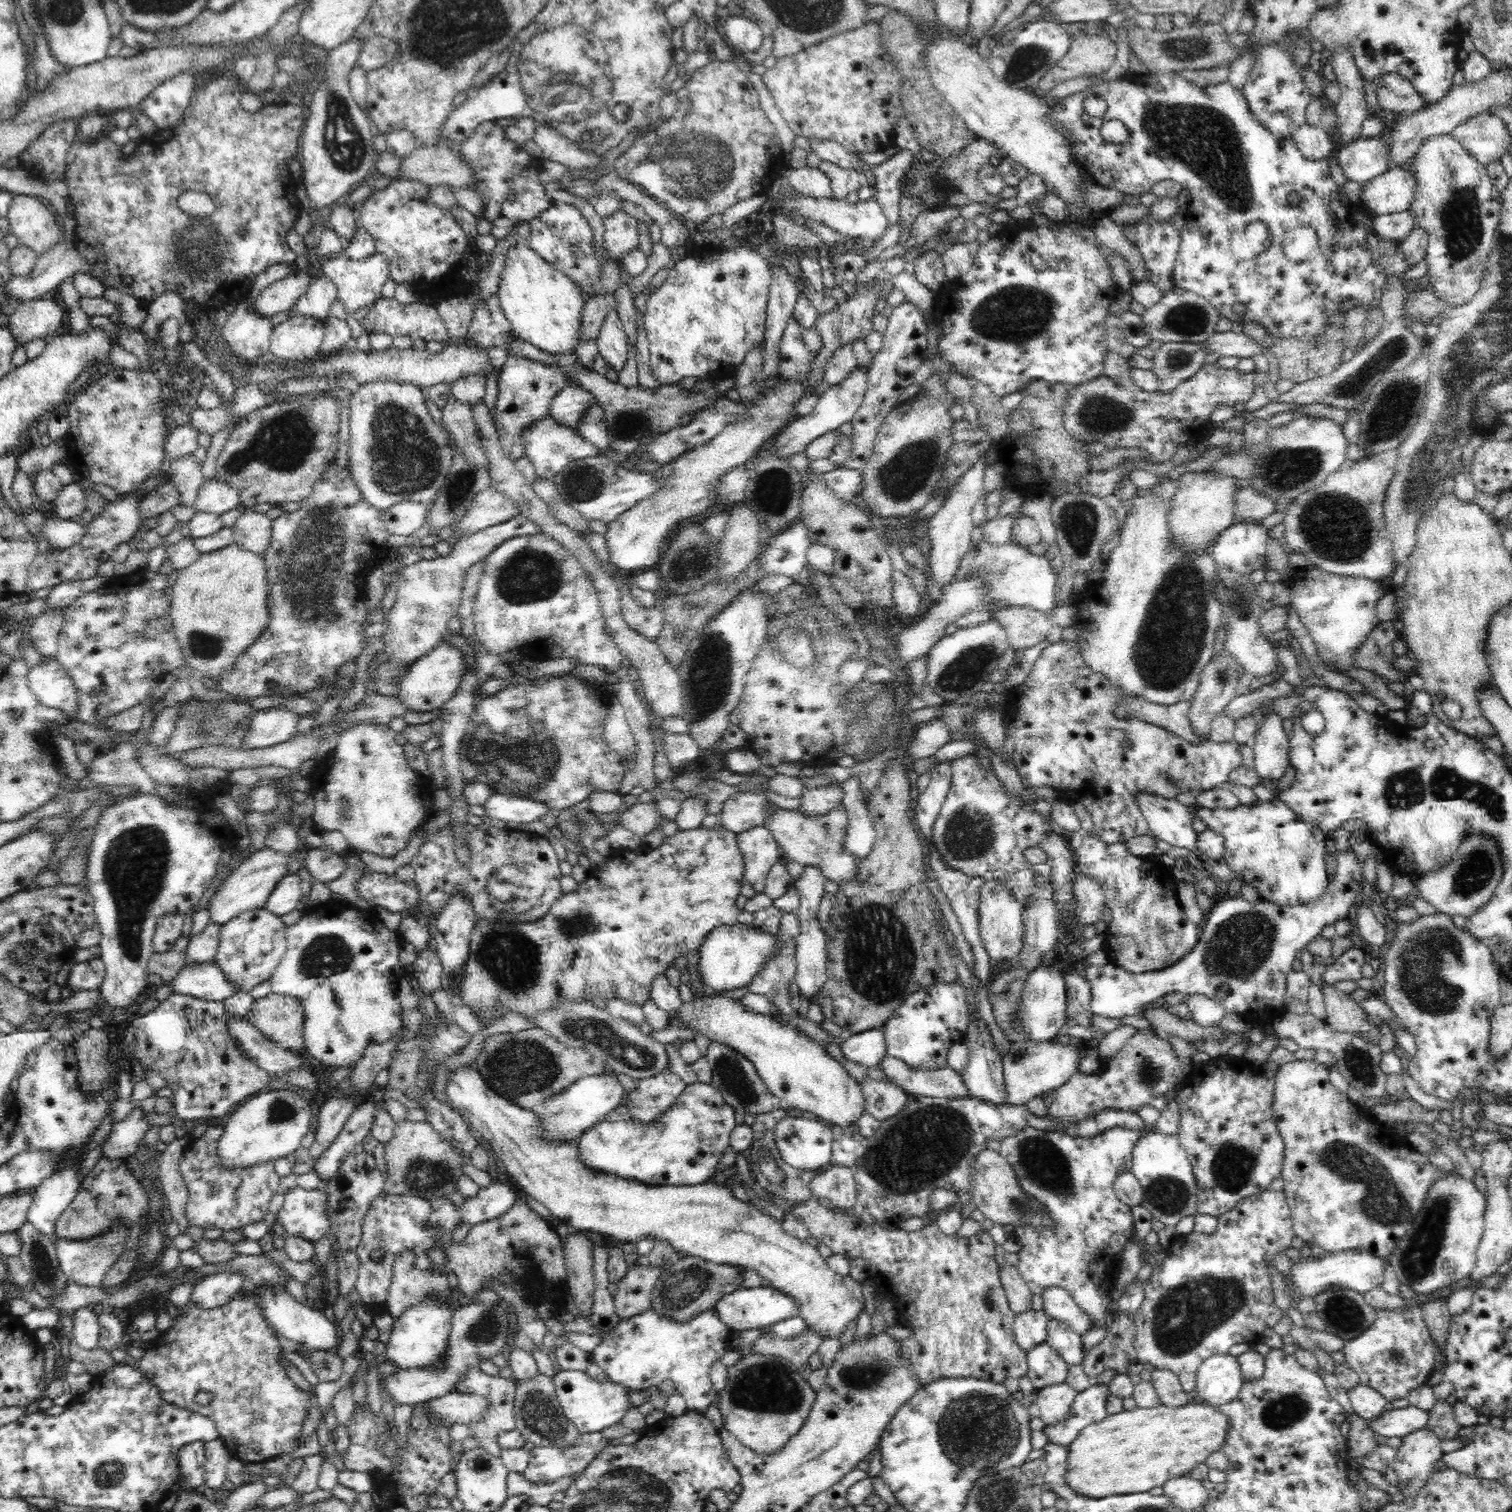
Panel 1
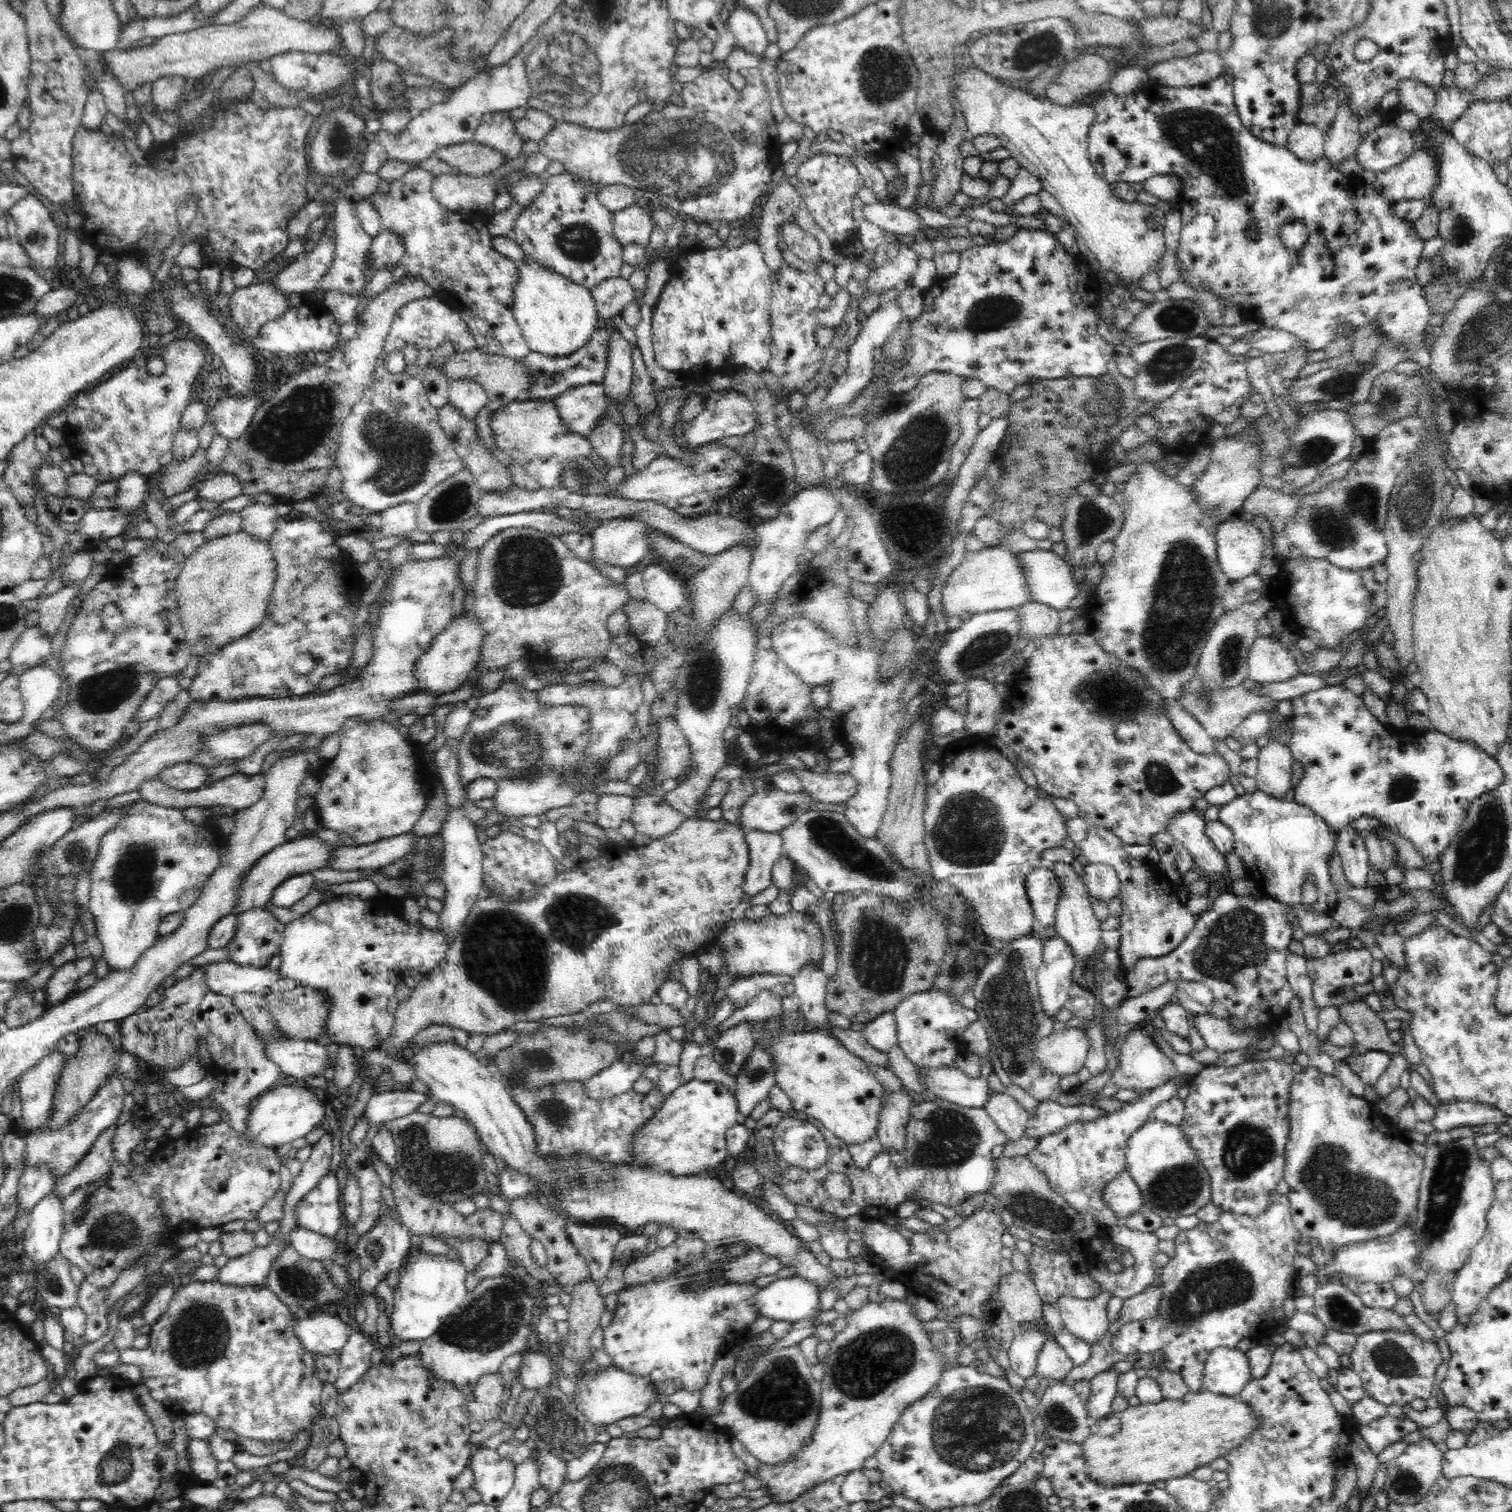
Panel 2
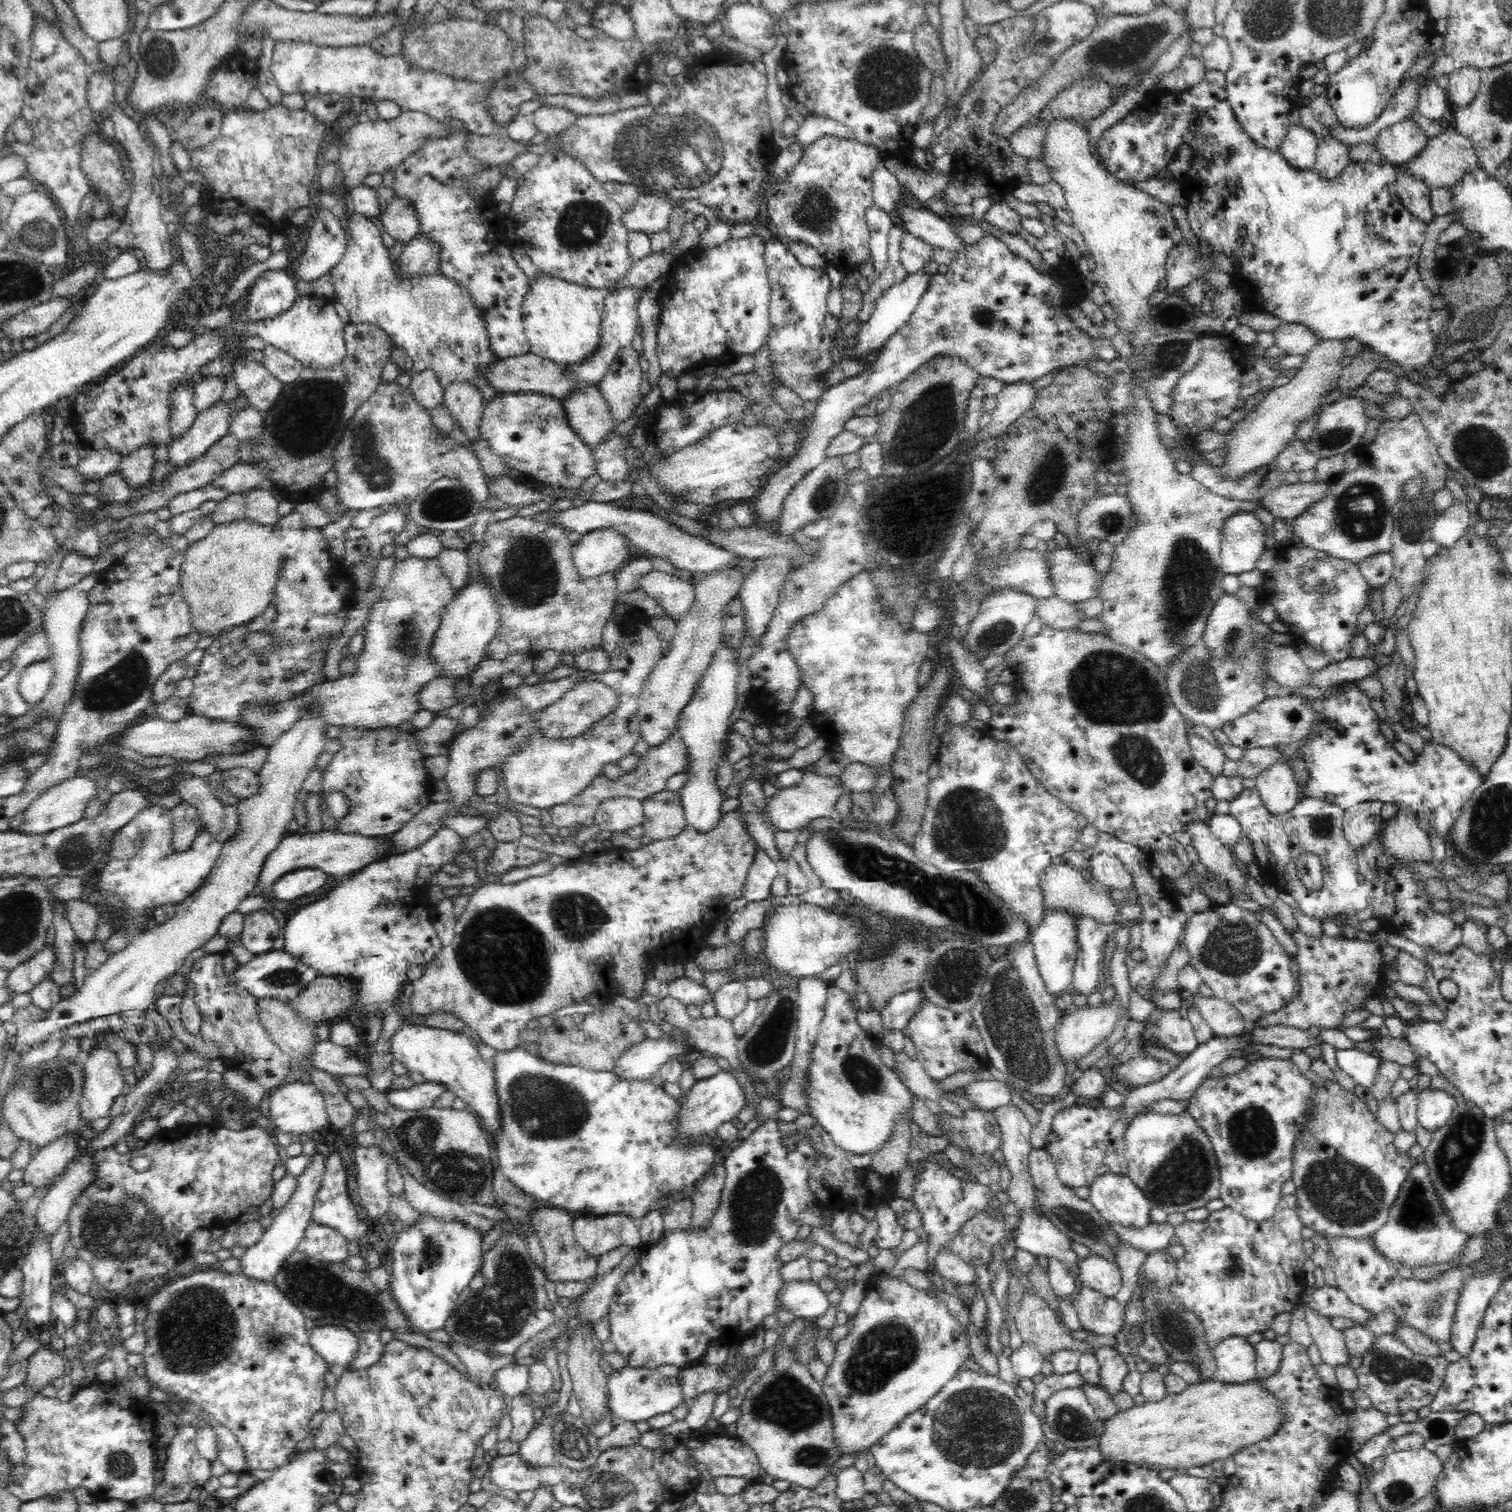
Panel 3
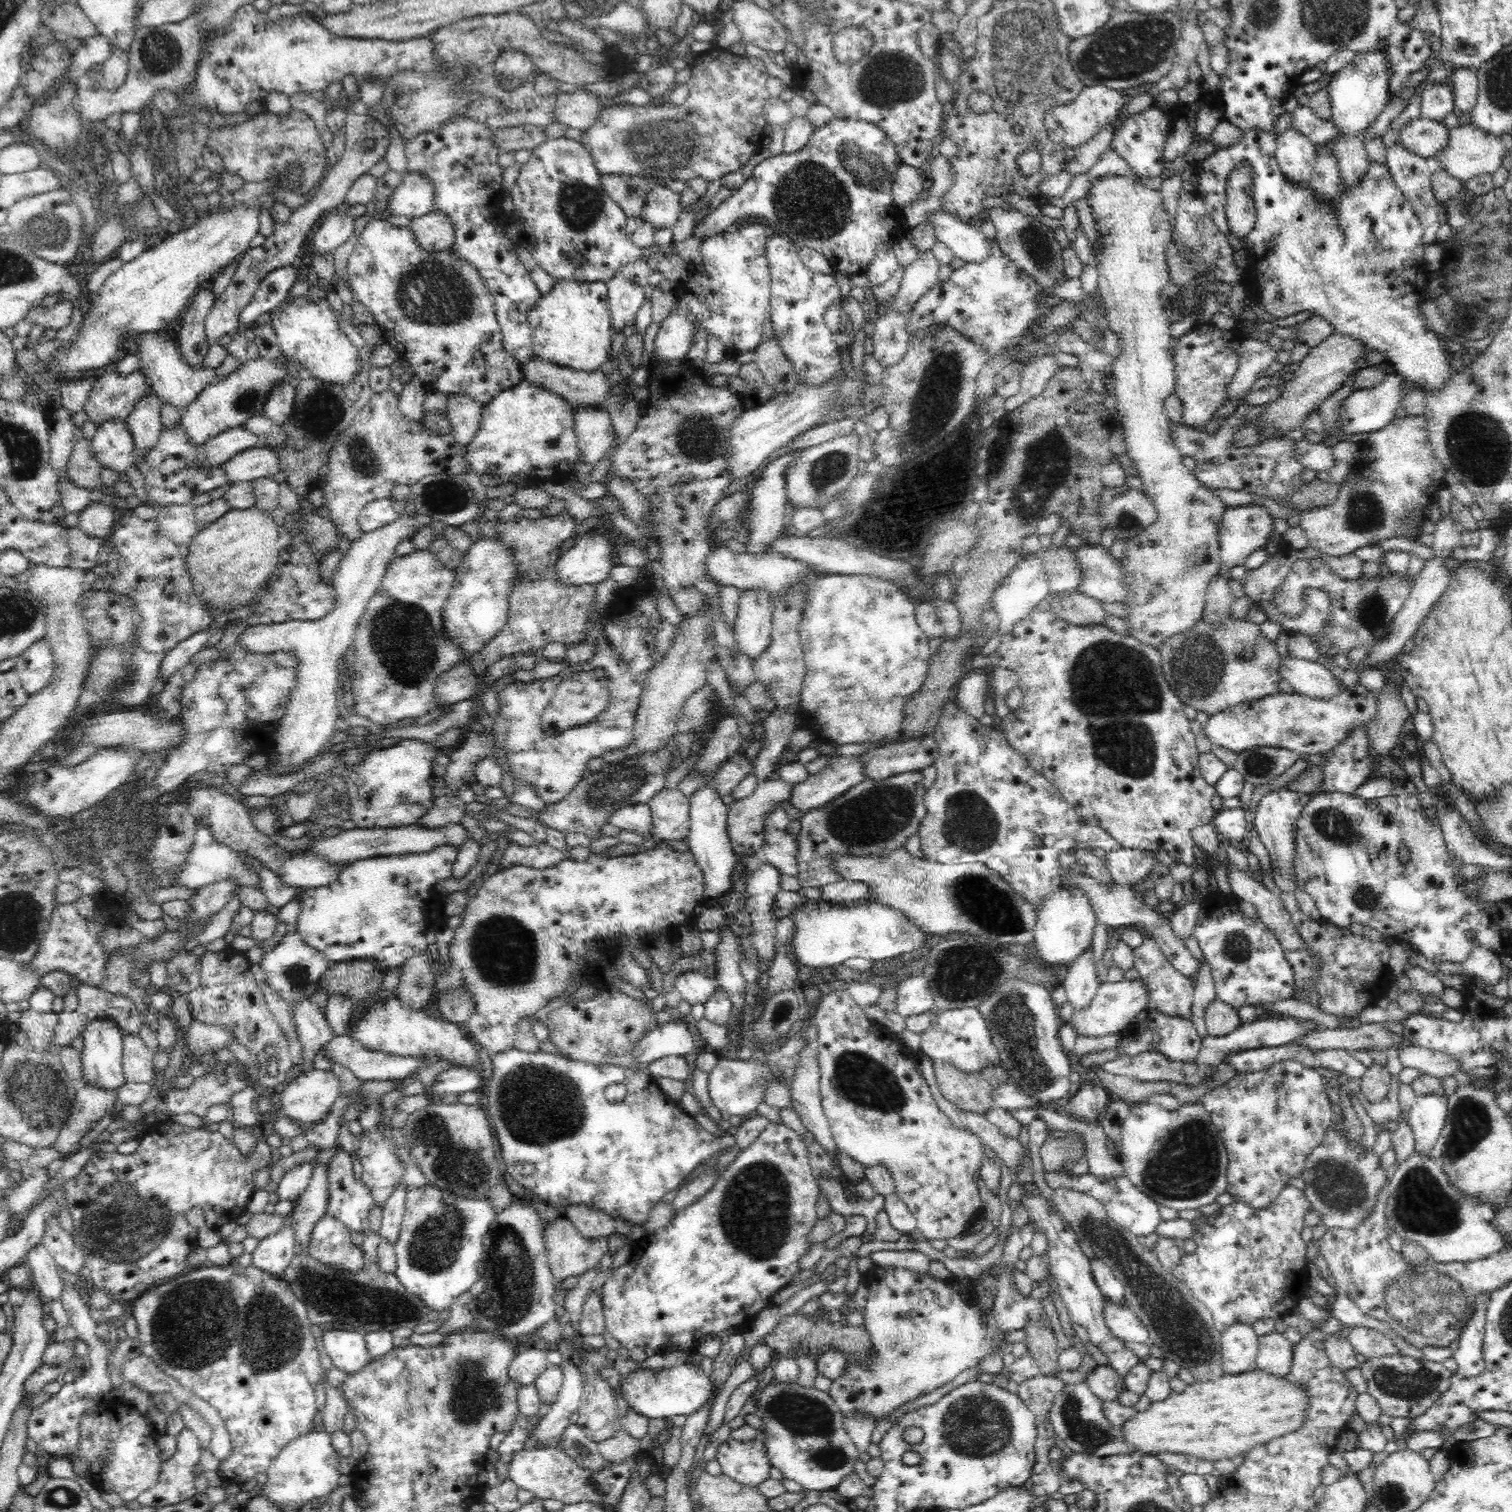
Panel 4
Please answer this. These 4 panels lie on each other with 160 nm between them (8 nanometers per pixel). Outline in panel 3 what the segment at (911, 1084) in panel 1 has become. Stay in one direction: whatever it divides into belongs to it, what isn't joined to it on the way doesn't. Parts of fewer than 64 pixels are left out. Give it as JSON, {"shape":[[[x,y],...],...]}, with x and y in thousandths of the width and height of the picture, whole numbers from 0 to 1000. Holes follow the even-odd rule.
{"shape":[[[659,714],[647,714],[637,719],[638,721],[635,725],[645,729],[647,733],[651,735],[656,735],[669,729],[668,719]]]}

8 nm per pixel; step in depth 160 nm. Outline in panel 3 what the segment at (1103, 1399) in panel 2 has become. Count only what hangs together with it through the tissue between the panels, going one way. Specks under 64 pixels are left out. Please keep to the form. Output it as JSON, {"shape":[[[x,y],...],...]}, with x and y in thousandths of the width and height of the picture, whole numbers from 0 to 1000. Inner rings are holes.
{"shape":[[[728,891],[724,894],[728,901],[728,917],[734,923],[742,920],[743,913],[746,909],[746,902],[738,892]]]}

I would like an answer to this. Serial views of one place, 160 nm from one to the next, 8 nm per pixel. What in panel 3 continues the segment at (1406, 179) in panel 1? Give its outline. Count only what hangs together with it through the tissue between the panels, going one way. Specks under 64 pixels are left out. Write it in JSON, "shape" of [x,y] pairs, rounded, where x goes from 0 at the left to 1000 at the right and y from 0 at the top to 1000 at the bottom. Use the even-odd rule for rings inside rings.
{"shape":[[[960,83],[956,85],[952,89],[945,92],[942,99],[937,104],[934,104],[927,110],[930,110],[930,113],[933,116],[942,120],[947,126],[948,124],[959,124],[963,122],[963,119],[966,119],[967,115],[972,114],[974,111],[978,111],[979,108],[972,93]]]}

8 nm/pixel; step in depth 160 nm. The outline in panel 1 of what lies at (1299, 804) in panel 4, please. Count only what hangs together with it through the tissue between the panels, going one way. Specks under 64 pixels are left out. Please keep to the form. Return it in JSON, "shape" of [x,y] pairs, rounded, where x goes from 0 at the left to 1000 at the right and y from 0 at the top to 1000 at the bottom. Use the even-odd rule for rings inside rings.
{"shape":[[[843,470],[836,472],[836,479],[828,488],[829,507],[835,518],[843,520],[854,507],[853,488],[849,484],[848,474]]]}

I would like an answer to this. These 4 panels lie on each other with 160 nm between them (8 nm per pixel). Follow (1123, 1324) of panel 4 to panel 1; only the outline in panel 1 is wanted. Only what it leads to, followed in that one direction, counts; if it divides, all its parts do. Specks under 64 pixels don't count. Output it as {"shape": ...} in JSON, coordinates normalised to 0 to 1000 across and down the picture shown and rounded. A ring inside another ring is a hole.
{"shape":[[[694,851],[688,856],[690,868],[694,872],[704,875],[706,878],[715,884],[723,879],[721,870],[714,866],[706,854]]]}

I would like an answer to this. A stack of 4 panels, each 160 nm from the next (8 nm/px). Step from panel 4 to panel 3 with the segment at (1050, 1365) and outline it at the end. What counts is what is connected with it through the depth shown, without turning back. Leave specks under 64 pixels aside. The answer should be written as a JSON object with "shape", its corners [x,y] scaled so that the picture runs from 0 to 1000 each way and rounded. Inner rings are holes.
{"shape":[[[677,853],[675,866],[671,874],[677,888],[683,889],[691,899],[696,894],[706,892],[722,896],[722,890],[717,886],[710,886],[699,874],[699,869],[687,856],[681,856]]]}

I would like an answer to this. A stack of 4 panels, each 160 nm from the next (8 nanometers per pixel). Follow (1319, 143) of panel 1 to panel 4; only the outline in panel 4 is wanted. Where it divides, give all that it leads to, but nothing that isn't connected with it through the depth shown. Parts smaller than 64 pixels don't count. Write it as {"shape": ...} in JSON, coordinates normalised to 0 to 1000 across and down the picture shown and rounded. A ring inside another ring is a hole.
{"shape":[[[854,83],[845,89],[843,104],[847,114],[856,122],[865,122],[868,116],[870,96]]]}

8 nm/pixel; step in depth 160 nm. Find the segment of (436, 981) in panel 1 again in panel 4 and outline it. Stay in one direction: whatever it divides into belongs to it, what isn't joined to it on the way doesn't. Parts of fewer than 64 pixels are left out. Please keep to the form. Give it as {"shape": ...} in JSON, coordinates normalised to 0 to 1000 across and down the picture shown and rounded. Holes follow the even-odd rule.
{"shape":[[[294,559],[284,563],[237,569],[226,574],[224,581],[220,585],[203,588],[188,585],[184,577],[174,573],[171,575],[172,588],[176,592],[180,602],[194,595],[196,591],[199,593],[196,612],[193,614],[198,617],[204,626],[214,631],[219,638],[234,634],[247,634],[249,640],[251,640],[251,642],[255,646],[258,642],[262,640],[266,640],[267,636],[272,632],[281,630],[284,624],[288,623],[288,617],[295,613],[292,602],[292,595],[294,593],[288,589],[288,585],[291,582],[299,580],[300,573],[304,563],[304,562]]]}

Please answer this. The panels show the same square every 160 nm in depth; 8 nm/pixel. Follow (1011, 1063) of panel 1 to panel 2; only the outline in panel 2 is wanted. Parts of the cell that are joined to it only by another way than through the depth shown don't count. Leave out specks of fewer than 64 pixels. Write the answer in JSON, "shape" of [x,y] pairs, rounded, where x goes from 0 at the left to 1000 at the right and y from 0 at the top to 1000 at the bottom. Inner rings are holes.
{"shape":[[[716,677],[707,681],[699,679],[694,685],[685,690],[684,698],[692,708],[702,713],[705,710],[712,710],[718,705],[720,692]]]}

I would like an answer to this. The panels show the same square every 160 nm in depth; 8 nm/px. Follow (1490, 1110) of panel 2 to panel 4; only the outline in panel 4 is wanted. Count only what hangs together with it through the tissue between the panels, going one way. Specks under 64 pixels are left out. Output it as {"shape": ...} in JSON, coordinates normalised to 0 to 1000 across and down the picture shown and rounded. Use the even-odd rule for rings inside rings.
{"shape":[[[944,723],[937,726],[932,734],[932,744],[933,745],[936,759],[938,763],[945,764],[955,746],[958,733],[958,726]]]}

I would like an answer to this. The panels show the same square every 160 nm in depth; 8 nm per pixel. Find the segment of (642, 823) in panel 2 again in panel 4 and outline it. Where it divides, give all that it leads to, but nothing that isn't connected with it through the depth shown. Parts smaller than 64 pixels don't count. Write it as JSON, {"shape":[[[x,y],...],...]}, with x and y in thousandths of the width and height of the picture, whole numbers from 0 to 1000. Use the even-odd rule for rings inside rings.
{"shape":[[[448,521],[438,522],[428,530],[431,536],[430,554],[438,556],[453,556],[456,551],[456,527]]]}

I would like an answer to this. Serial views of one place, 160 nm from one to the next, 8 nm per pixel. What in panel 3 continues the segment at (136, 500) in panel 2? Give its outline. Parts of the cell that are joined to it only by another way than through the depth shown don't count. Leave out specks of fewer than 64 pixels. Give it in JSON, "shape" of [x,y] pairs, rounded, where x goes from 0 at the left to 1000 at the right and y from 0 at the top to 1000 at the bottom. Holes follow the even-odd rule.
{"shape":[[[94,294],[90,298],[81,302],[79,306],[79,313],[86,321],[86,323],[90,324],[93,321],[99,321],[101,309],[102,304],[102,294]]]}

